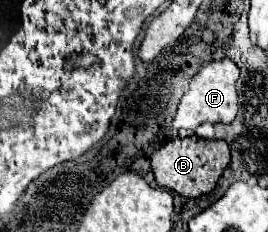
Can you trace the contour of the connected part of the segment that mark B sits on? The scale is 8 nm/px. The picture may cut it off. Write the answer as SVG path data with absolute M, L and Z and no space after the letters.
M198 136L172 138L152 154L150 162L158 186L174 190L186 198L198 198L216 186L218 178L230 164L230 148L222 140L204 140Z

